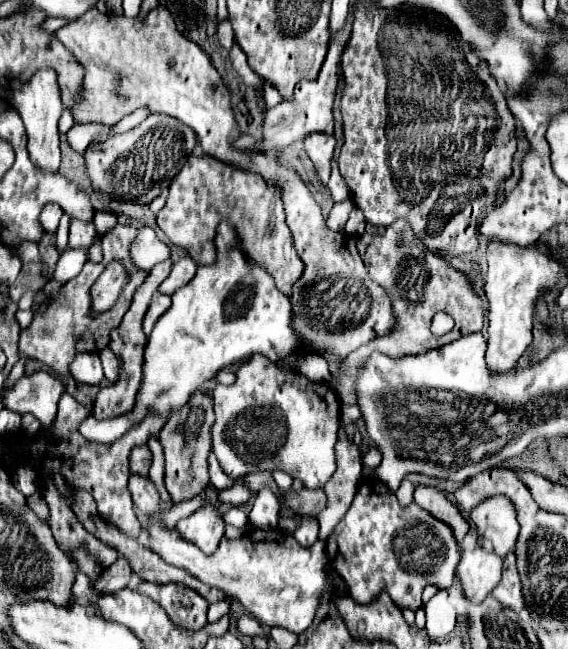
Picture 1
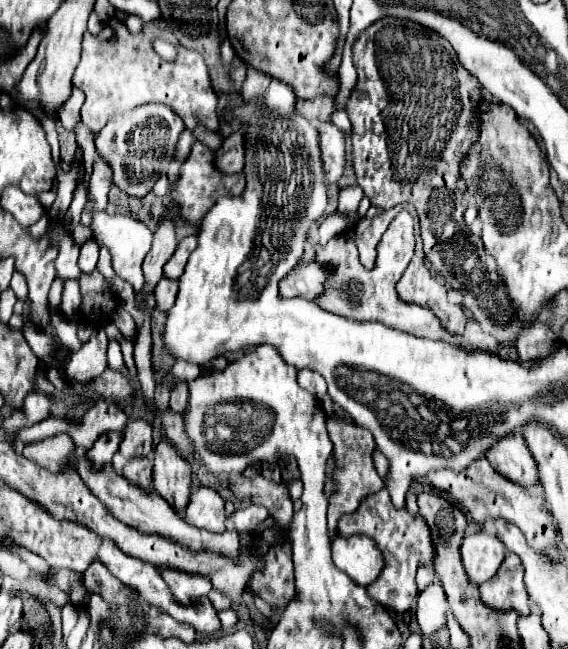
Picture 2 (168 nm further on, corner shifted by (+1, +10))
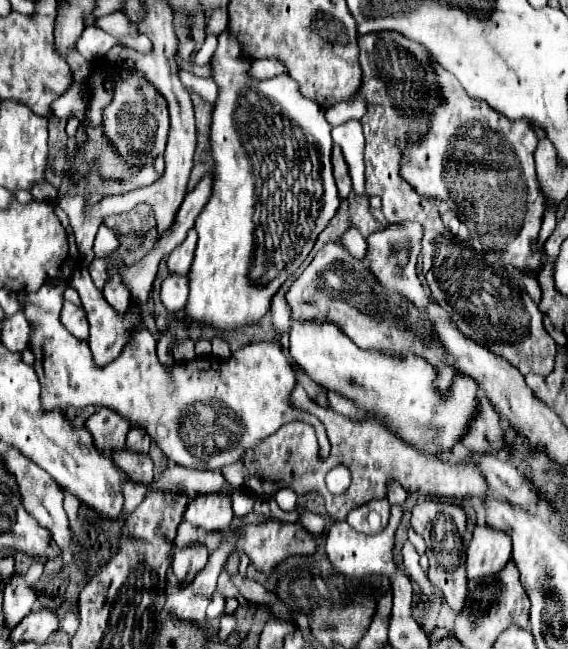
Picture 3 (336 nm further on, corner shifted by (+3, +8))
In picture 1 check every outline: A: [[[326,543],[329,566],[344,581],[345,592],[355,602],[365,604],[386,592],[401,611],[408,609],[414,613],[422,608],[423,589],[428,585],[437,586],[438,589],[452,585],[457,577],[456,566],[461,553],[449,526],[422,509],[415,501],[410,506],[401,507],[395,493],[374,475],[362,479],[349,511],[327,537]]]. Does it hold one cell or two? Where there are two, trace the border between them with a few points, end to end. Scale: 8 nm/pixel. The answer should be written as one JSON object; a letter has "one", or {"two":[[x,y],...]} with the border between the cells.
{"A":"one"}

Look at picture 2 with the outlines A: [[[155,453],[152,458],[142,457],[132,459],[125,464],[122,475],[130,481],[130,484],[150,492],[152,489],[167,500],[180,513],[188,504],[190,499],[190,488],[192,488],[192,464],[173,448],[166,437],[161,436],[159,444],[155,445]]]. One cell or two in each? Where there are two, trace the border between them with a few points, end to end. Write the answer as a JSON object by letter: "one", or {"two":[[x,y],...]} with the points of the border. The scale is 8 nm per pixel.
{"A":{"two":[[152,458],[152,473],[153,488]]}}

